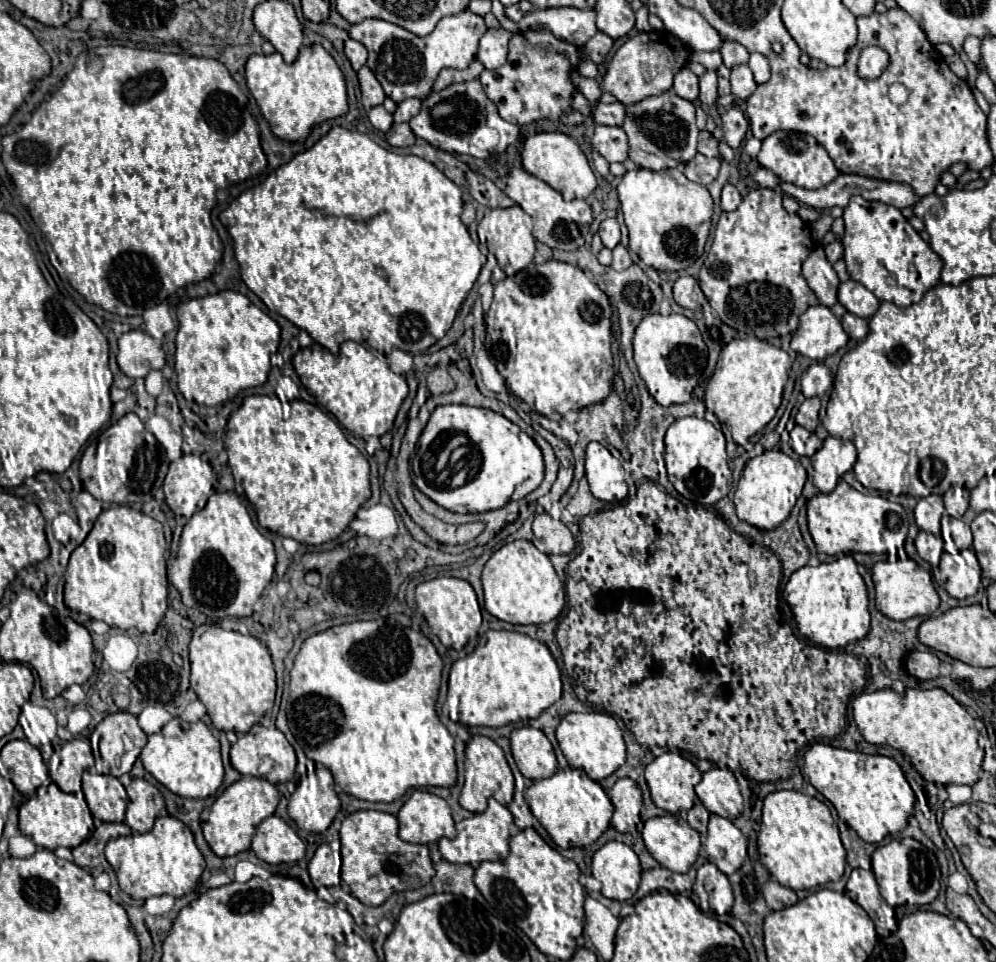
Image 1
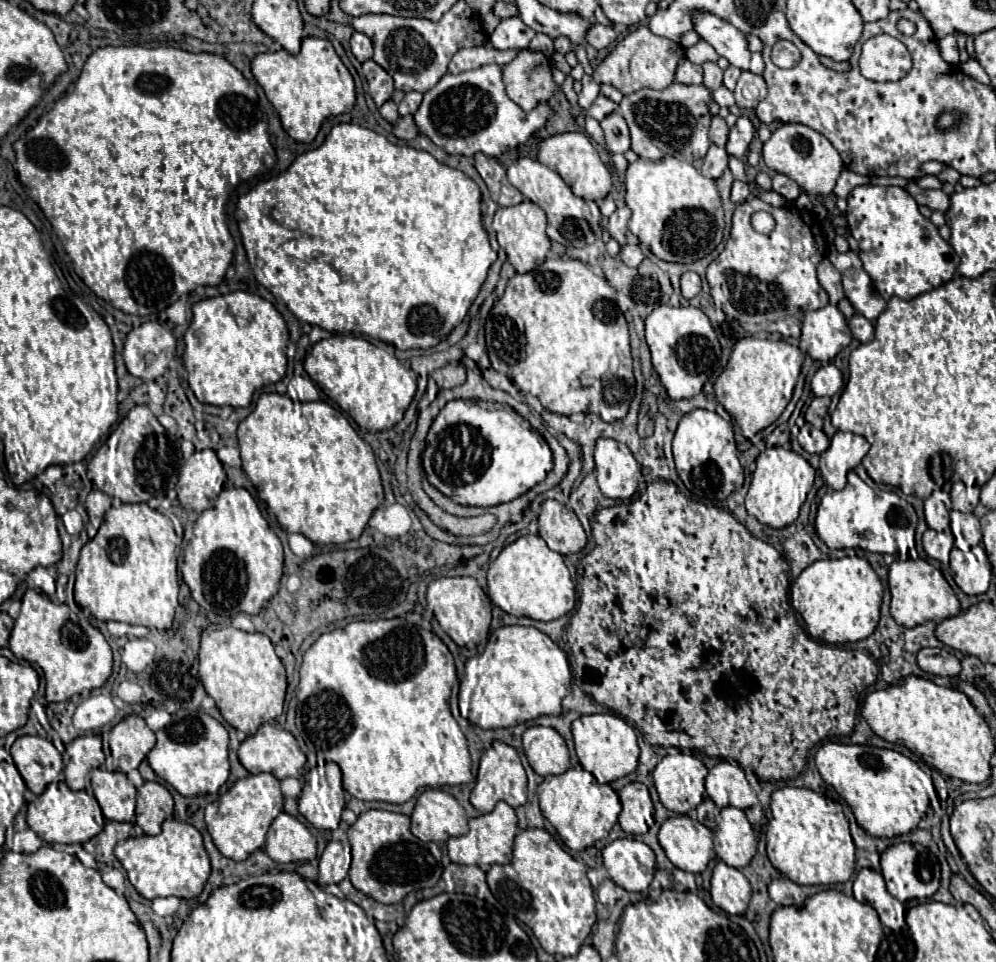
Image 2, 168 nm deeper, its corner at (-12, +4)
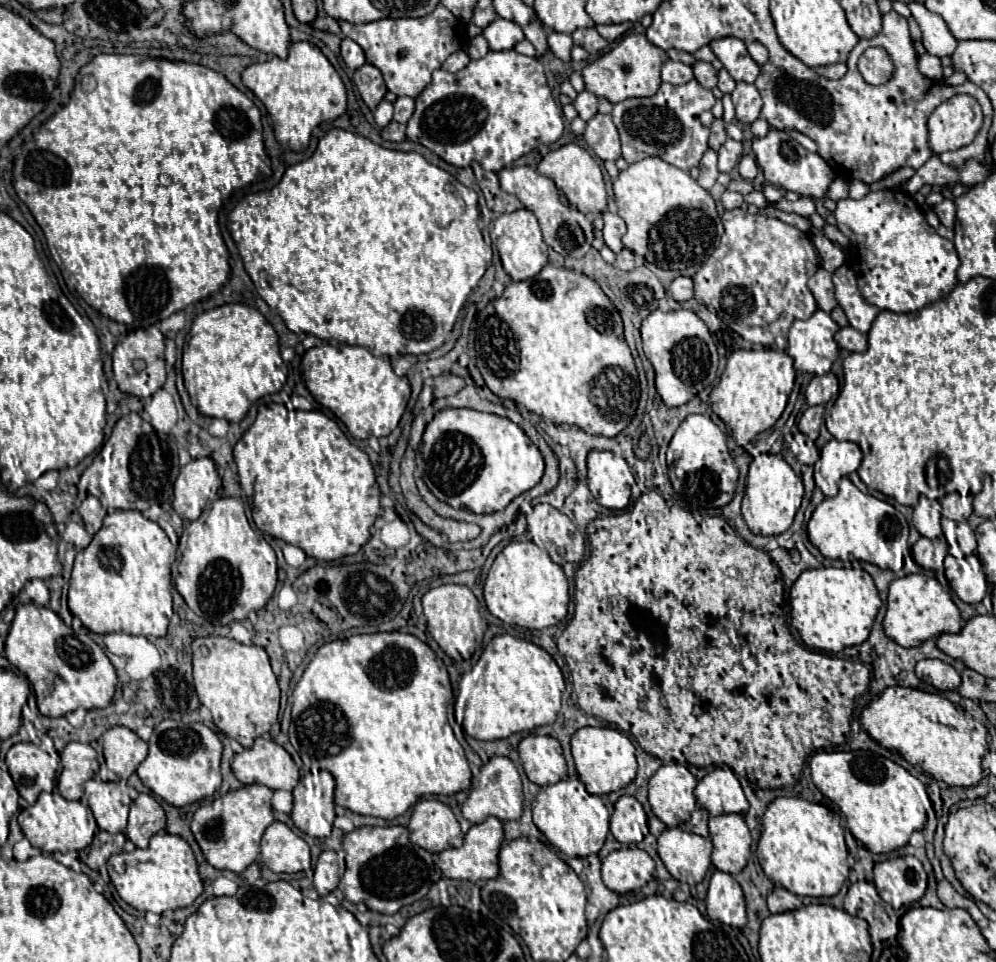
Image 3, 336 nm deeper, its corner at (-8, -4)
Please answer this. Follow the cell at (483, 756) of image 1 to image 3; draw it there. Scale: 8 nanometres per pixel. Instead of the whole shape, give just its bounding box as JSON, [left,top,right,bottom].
[462,756,524,822]

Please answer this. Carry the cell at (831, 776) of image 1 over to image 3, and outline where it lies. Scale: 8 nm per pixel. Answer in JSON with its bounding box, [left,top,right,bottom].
[810,750,926,854]

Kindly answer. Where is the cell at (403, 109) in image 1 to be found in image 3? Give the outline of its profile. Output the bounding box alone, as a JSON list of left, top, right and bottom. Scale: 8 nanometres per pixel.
[394,96,414,124]

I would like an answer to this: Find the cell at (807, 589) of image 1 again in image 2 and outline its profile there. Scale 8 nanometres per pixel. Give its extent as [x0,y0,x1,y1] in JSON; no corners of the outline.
[790,556,882,644]

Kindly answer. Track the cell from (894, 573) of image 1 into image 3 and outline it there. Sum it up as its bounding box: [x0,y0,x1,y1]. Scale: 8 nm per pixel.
[882,544,960,648]

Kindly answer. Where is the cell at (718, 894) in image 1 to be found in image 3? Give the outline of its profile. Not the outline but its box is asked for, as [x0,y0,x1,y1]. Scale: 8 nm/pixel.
[706,870,748,928]

